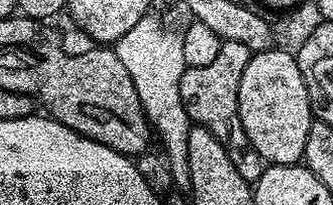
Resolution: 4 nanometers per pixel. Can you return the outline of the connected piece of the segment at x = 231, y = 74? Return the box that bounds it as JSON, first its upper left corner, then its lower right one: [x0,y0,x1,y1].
[179,41,266,183]

